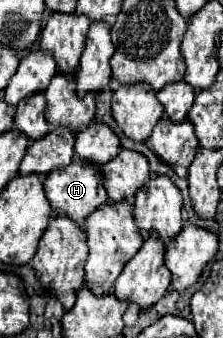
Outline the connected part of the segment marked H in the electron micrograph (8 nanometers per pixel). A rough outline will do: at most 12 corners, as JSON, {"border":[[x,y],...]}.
{"border":[[93,163],[45,177],[51,217],[79,227],[105,203],[101,173]]}

